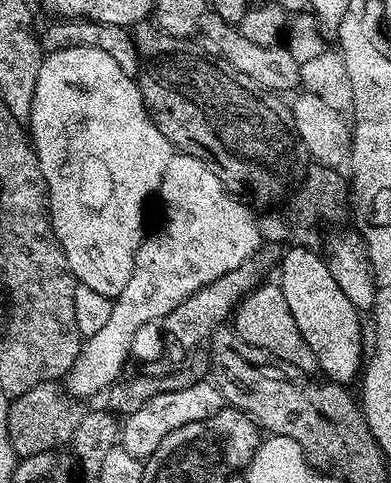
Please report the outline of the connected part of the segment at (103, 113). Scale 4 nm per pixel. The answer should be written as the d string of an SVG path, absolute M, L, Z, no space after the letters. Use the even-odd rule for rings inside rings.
M85 47L61 48L58 51L50 51L42 58L39 81L35 81L35 97L27 120L27 129L31 134L33 152L37 154L37 160L45 178L49 220L59 245L65 250L67 265L73 271L73 276L75 276L80 286L91 289L100 295L115 297L119 293L123 293L123 289L127 289L127 281L131 281L131 273L135 269L135 257L141 247L141 241L147 234L145 202L152 195L154 198L160 192L161 178L171 154L169 138L154 123L152 114L147 110L145 102L141 99L141 89L137 86L134 76L123 73L118 62L110 54L103 52L102 49Z

